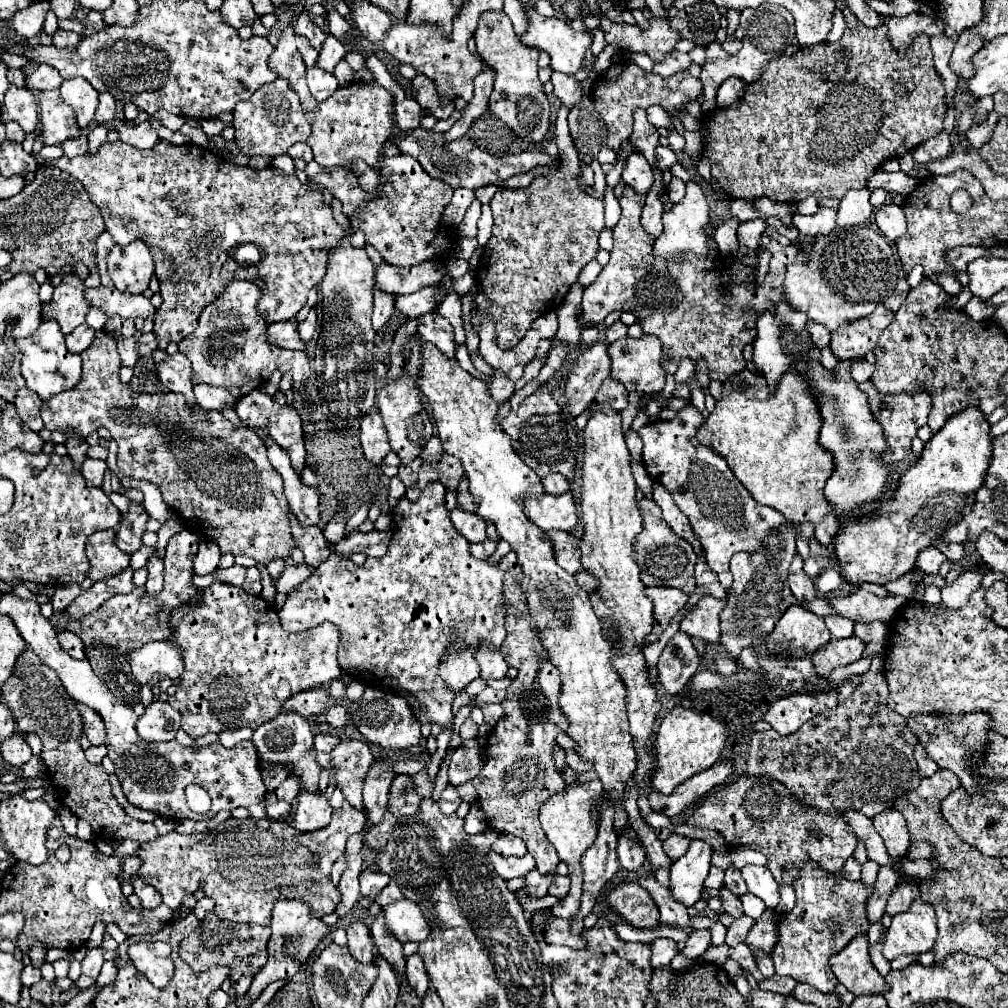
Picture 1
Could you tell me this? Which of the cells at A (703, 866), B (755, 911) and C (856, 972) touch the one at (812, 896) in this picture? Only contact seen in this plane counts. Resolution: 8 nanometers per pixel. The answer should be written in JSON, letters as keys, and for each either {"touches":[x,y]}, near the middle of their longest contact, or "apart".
{"A":"apart","B":"apart","C":{"touches":[840,951]}}

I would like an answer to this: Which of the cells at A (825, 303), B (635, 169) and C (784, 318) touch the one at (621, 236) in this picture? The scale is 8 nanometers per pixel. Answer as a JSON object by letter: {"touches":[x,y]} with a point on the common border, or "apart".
{"A":{"touches":[785,272]},"B":{"touches":[634,190]},"C":{"touches":[761,313]}}

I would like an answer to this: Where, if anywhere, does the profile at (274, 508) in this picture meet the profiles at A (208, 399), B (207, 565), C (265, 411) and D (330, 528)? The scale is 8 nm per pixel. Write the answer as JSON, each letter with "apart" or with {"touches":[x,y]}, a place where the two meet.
{"A":{"touches":[208,409]},"B":{"touches":[213,542]},"C":{"touches":[255,432]},"D":"apart"}

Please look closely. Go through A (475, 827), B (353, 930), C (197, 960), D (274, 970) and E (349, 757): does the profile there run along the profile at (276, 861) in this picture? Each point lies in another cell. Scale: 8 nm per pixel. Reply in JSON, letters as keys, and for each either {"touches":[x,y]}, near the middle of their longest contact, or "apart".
{"A":"apart","B":"apart","C":{"touches":[257,924]},"D":{"touches":[294,899]},"E":{"touches":[354,806]}}

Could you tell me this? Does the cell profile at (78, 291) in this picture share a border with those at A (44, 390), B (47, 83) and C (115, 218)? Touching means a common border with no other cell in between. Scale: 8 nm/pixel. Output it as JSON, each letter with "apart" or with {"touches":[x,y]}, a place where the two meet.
{"A":{"touches":[57,324]},"B":"apart","C":"apart"}

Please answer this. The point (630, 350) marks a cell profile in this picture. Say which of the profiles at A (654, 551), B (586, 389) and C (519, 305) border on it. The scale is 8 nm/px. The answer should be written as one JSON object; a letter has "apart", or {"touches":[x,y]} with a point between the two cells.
{"A":"apart","B":{"touches":[609,360]},"C":"apart"}

